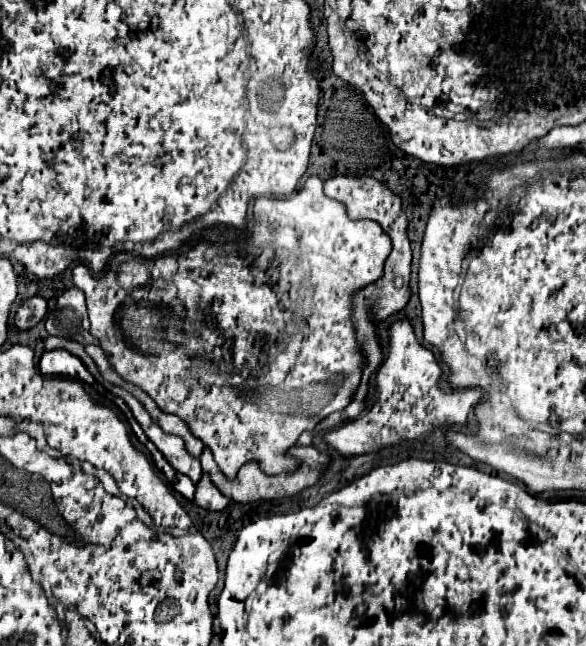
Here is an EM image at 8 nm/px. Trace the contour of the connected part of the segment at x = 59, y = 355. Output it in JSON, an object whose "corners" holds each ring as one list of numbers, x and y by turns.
{"corners":[[45,351,39,361,39,371,45,376,69,377,88,385,96,382,83,363,77,357,71,357,67,351]]}

